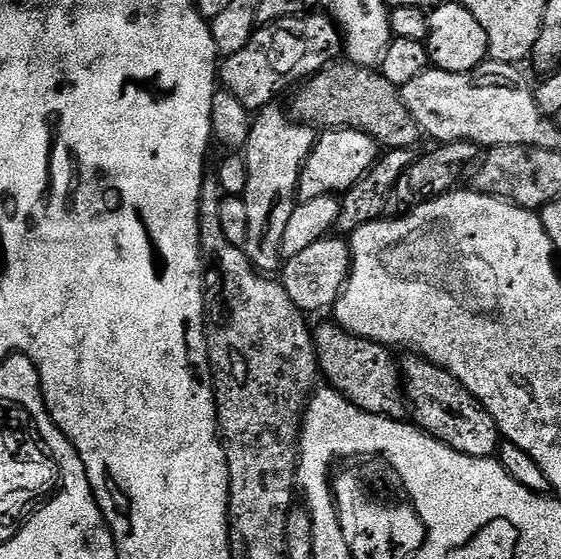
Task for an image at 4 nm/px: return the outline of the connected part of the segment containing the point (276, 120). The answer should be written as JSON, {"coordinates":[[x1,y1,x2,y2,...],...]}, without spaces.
{"coordinates":[[271,105,257,112,244,148,248,165,248,185,244,196,248,205,248,241,244,250,252,265,263,273,277,272,283,266,284,229,296,206,298,177,306,158,312,153,316,138,315,128,292,121,283,108,282,111,278,105]]}

